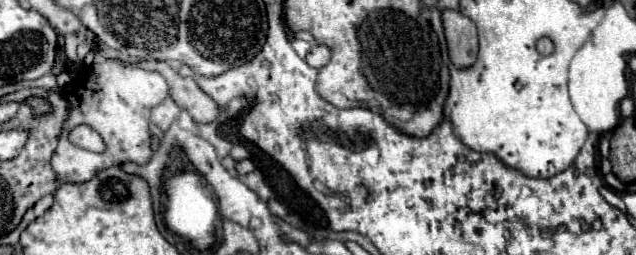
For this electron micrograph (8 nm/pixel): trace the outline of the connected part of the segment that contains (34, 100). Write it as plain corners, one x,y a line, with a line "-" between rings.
29,97
29,107
33,109
33,113
35,113
37,117
49,115
49,113
53,111
51,103
49,103
45,97

